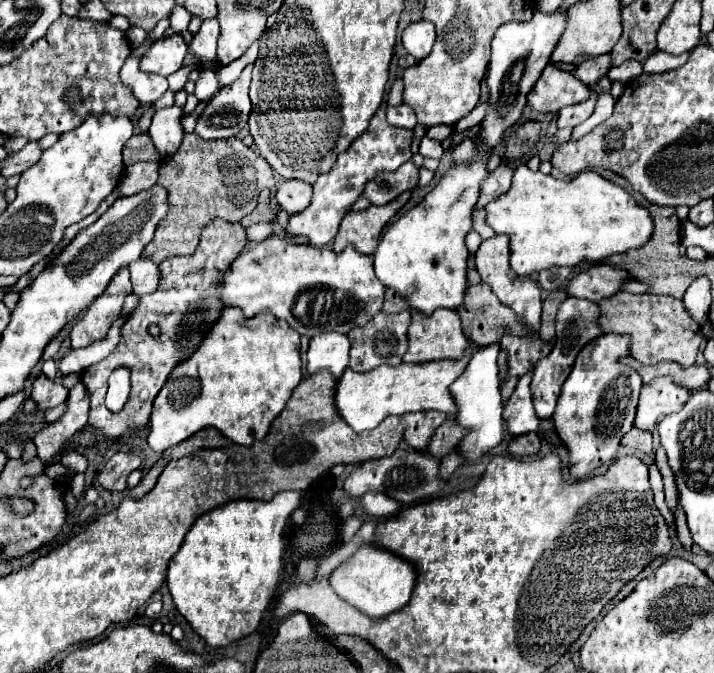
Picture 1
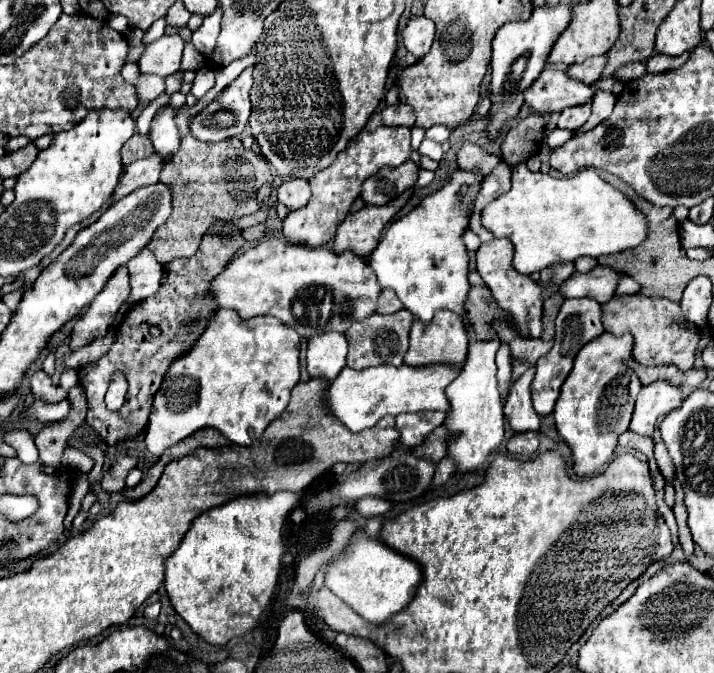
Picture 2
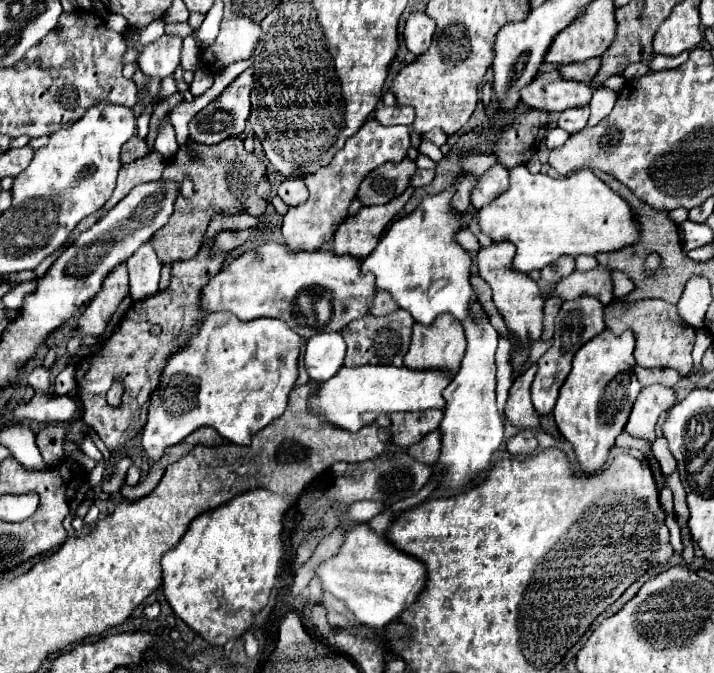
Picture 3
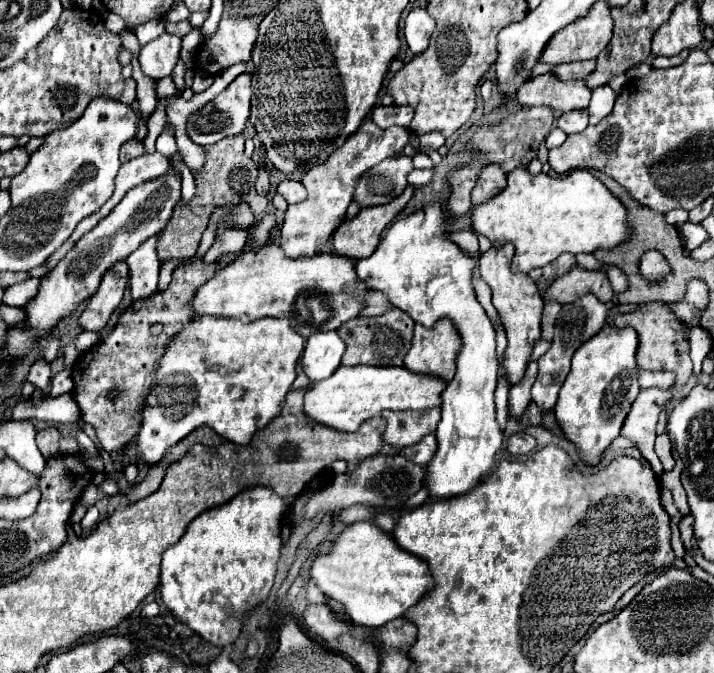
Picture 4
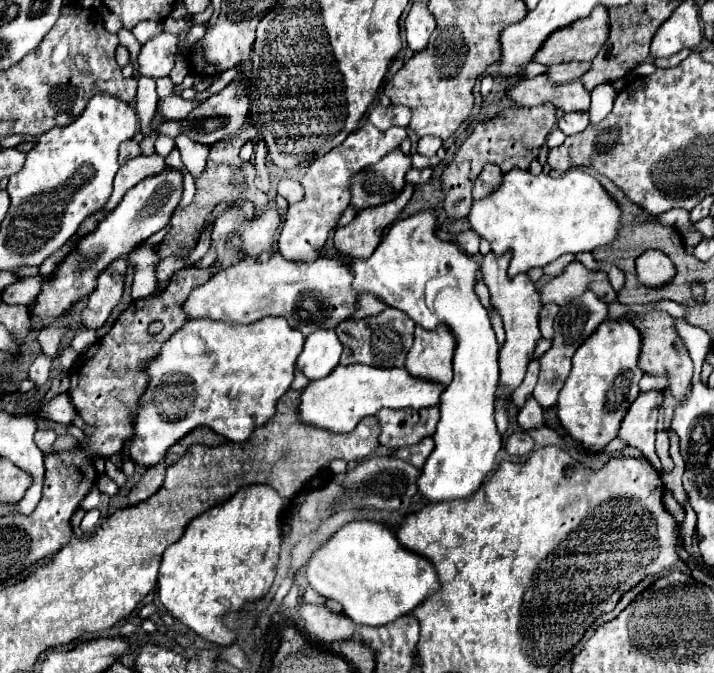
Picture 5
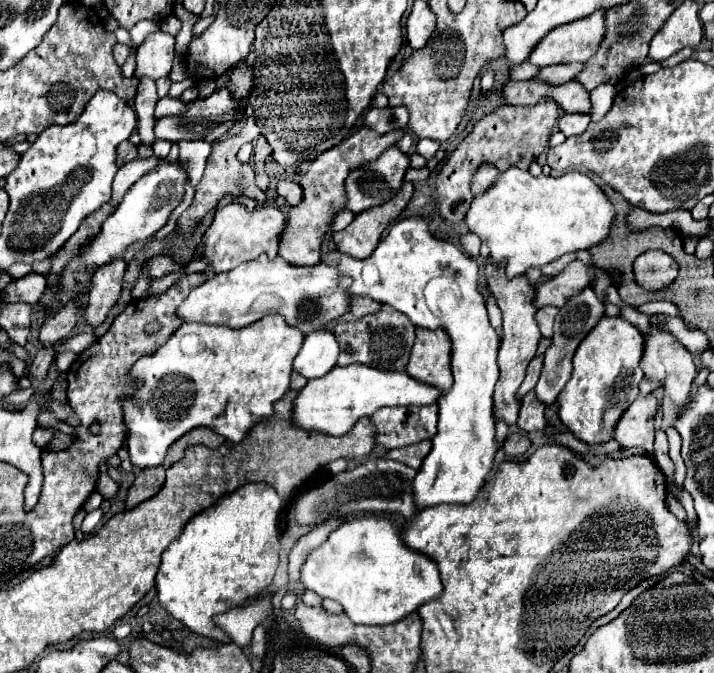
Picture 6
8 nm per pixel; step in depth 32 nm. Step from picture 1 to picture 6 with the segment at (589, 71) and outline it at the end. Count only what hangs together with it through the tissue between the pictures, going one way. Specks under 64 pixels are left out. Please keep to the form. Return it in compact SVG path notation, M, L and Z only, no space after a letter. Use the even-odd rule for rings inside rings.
M570 62L570 64L558 64L558 66L546 66L540 70L540 78L548 80L548 84L566 84L570 80L576 80L576 76L584 70L584 64Z

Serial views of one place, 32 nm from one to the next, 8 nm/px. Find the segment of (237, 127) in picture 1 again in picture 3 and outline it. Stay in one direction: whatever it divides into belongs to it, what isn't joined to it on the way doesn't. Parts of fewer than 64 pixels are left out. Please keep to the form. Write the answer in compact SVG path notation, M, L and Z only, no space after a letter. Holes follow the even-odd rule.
M252 68L244 70L216 100L212 100L202 112L198 112L190 122L190 136L202 144L218 144L224 138L240 136L246 128L250 116L250 90L252 90Z

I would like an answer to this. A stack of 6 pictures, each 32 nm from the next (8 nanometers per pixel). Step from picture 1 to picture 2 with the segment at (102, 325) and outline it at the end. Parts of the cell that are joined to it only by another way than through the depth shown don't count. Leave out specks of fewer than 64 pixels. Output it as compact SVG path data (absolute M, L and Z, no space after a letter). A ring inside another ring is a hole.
M124 266L116 270L116 276L112 276L112 280L108 280L108 284L104 286L104 292L100 292L100 296L94 298L94 302L74 324L74 330L70 334L70 348L78 350L80 346L86 346L100 336L106 336L116 312L126 302L128 294L130 282L128 268Z

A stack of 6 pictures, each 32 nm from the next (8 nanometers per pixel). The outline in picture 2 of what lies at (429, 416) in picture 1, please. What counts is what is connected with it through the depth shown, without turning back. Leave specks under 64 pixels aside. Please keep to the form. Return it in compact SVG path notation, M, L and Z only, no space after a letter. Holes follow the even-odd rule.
M416 412L396 416L396 426L400 428L400 442L408 448L424 444L428 434L446 420L444 412Z

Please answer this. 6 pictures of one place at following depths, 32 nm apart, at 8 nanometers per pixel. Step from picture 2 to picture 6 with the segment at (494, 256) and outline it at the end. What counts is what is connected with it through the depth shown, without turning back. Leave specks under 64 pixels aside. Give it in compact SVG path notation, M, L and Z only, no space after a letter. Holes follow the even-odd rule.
M486 258L486 284L490 294L496 298L498 308L502 310L502 320L504 320L504 338L500 344L500 352L498 352L498 366L500 366L500 380L496 384L496 392L494 392L494 414L498 418L504 418L506 424L514 424L518 418L518 410L520 410L520 402L516 400L516 388L520 388L522 380L524 380L524 372L528 362L534 358L536 354L536 346L540 336L540 330L536 326L536 312L538 308L534 306L534 298L536 298L536 290L534 286L528 282L526 276L516 276L516 278L506 278L504 268L494 266L492 258Z

